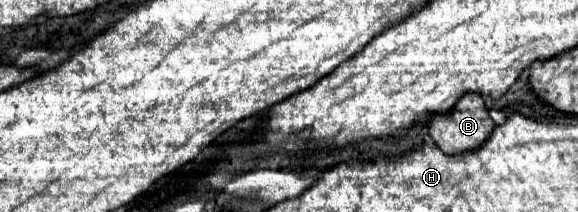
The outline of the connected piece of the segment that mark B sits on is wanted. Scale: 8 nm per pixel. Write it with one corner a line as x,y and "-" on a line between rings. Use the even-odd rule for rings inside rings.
479,94
461,98
451,114
433,116
429,134
445,154
463,154
479,148
493,132
485,102

